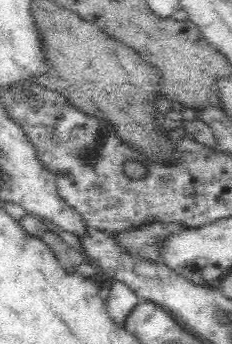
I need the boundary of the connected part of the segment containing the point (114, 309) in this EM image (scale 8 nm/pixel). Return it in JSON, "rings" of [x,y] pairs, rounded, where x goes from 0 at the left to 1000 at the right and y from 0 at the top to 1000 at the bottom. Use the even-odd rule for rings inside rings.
{"rings":[[[478,808],[474,852],[453,869],[453,884],[478,930],[500,945],[530,951],[543,922],[569,898],[612,875],[547,828]]]}

